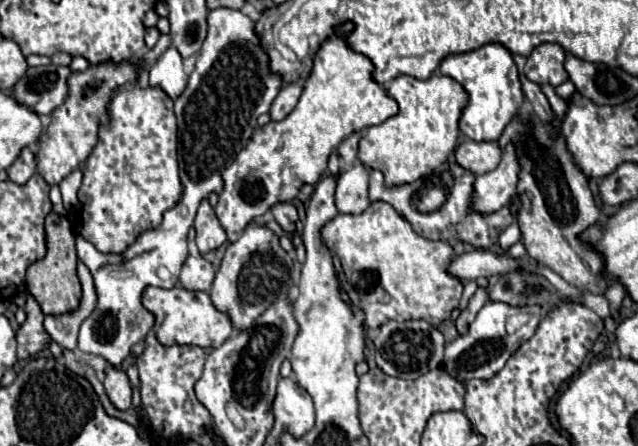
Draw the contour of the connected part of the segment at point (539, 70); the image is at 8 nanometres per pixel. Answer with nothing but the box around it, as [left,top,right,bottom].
[525,43,569,87]

